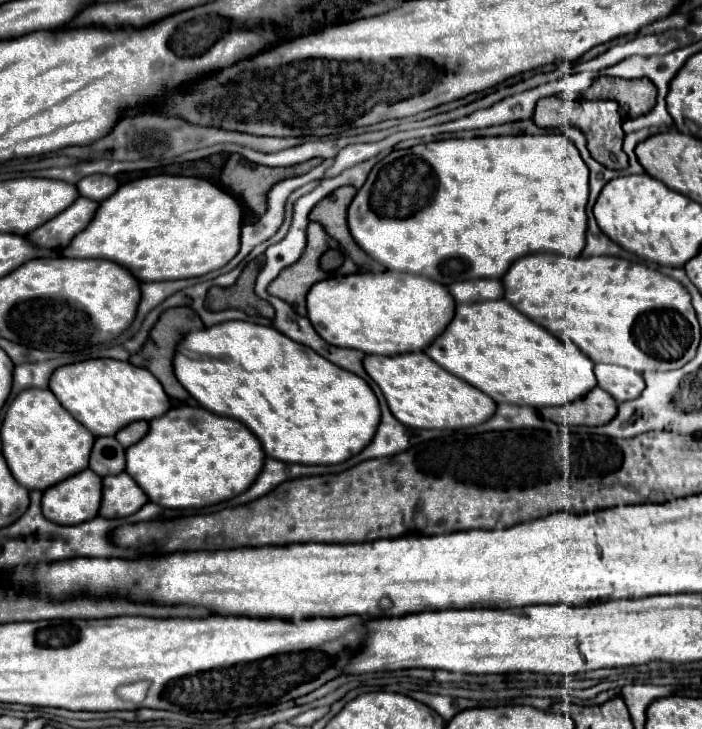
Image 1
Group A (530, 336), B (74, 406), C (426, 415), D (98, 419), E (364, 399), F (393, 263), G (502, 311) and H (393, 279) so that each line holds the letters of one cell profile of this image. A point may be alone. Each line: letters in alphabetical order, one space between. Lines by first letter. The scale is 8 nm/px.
A G
B D
C
E
F
H

